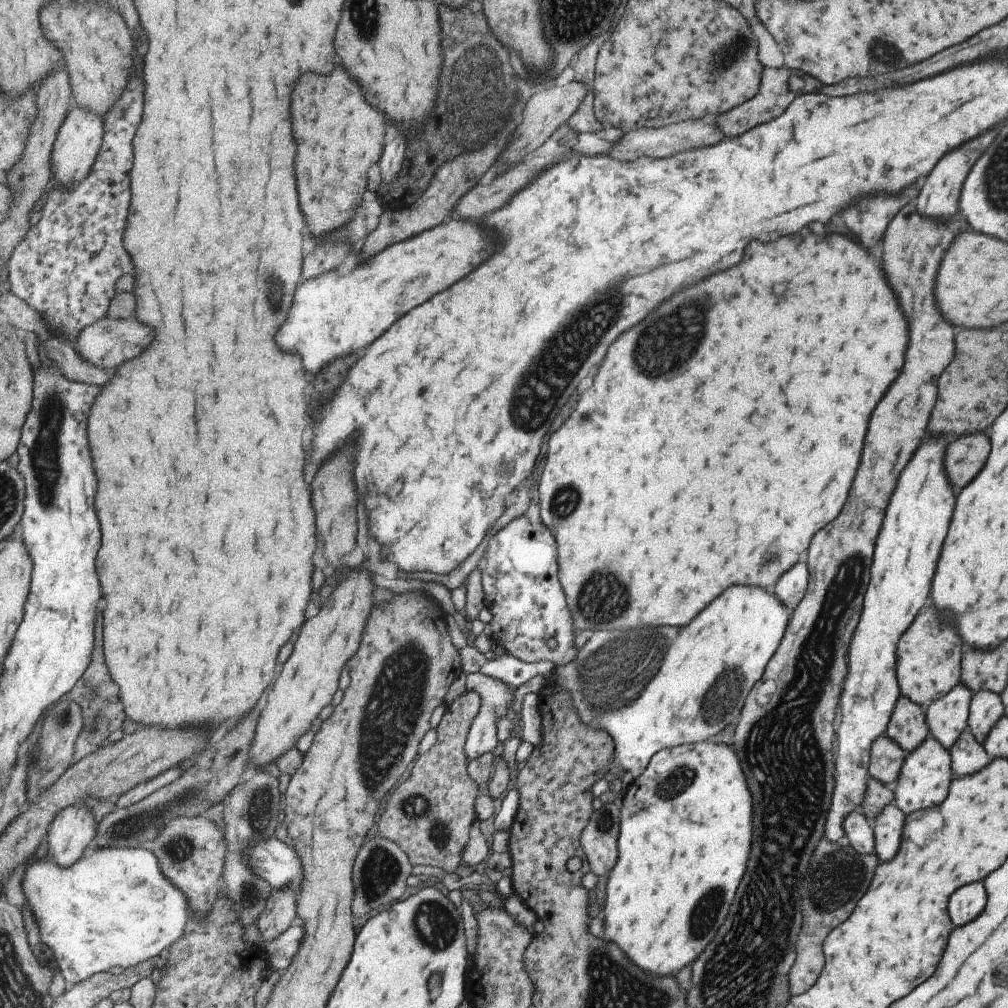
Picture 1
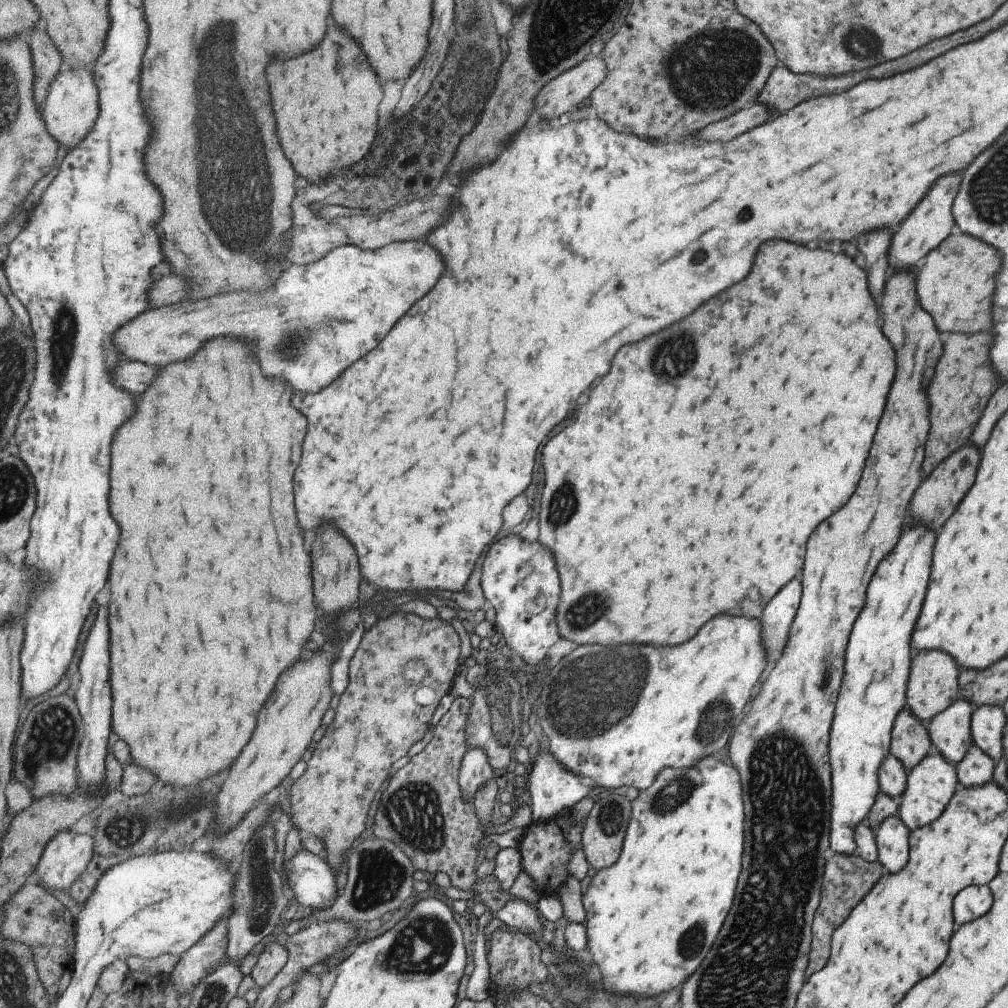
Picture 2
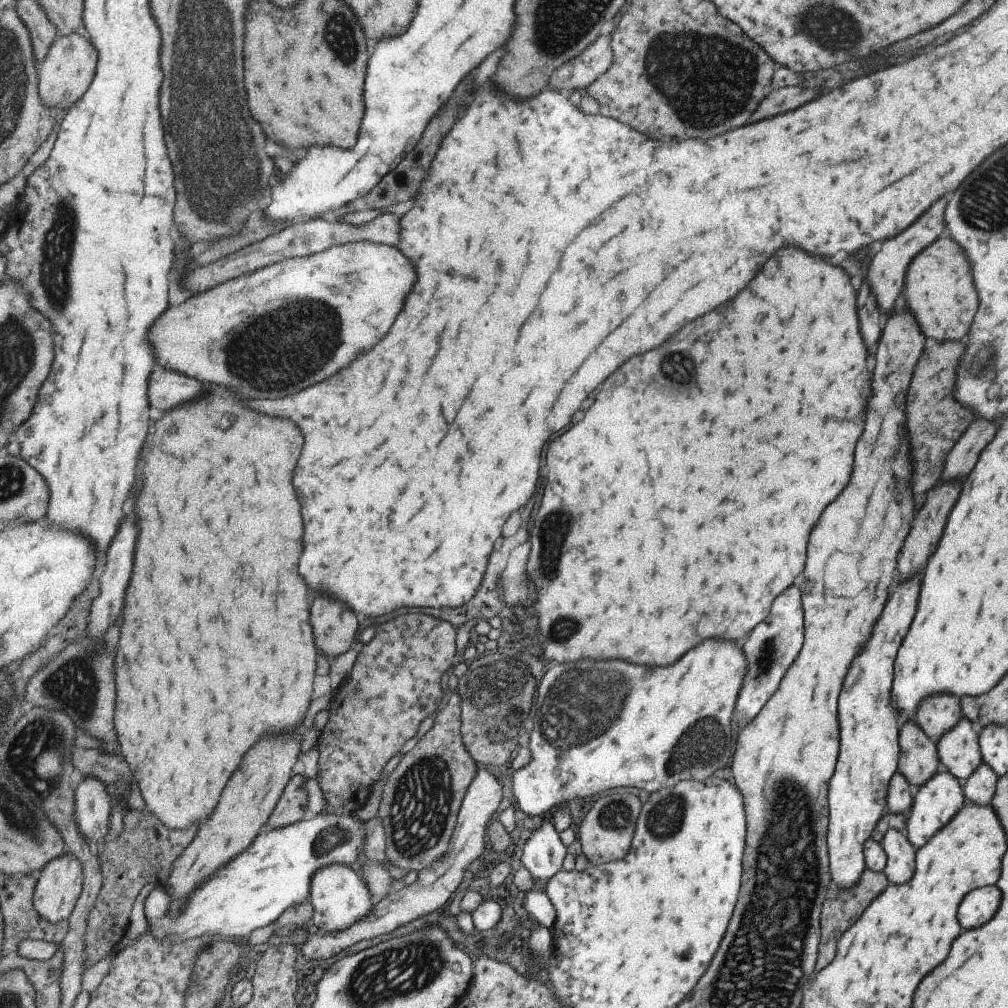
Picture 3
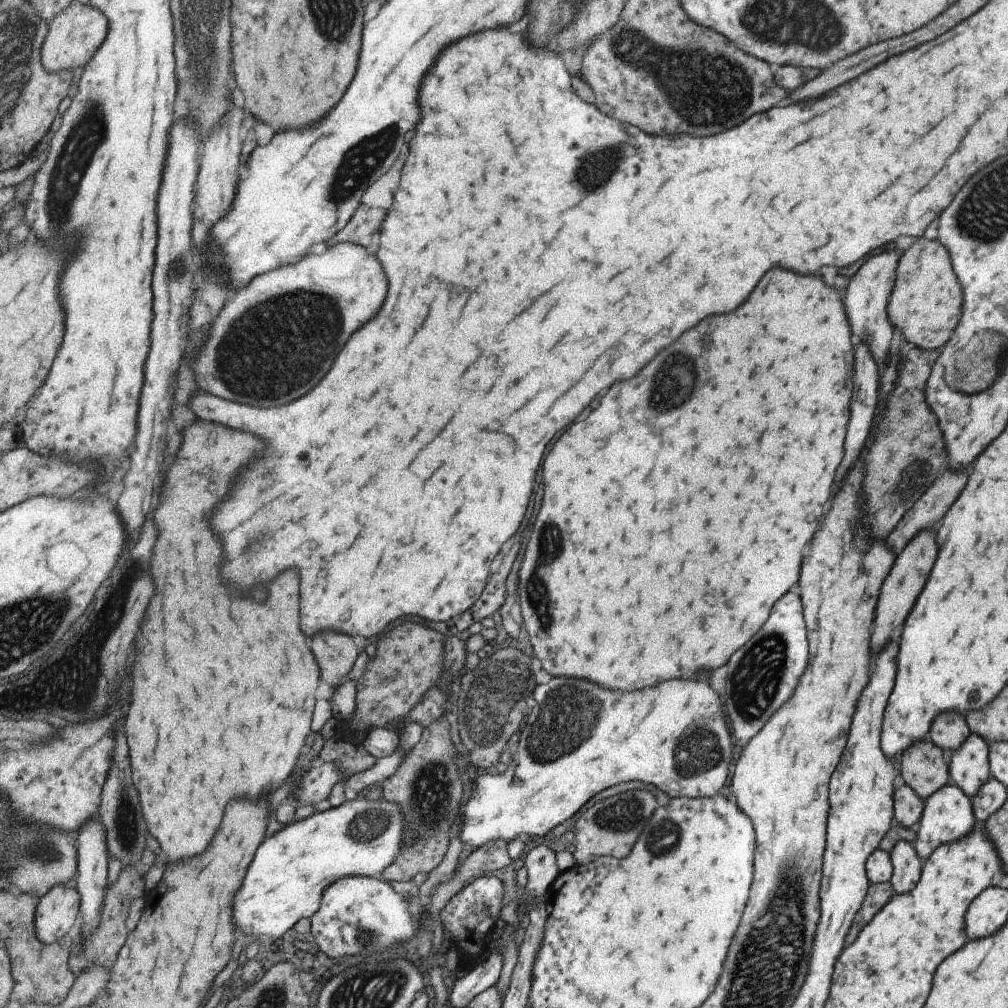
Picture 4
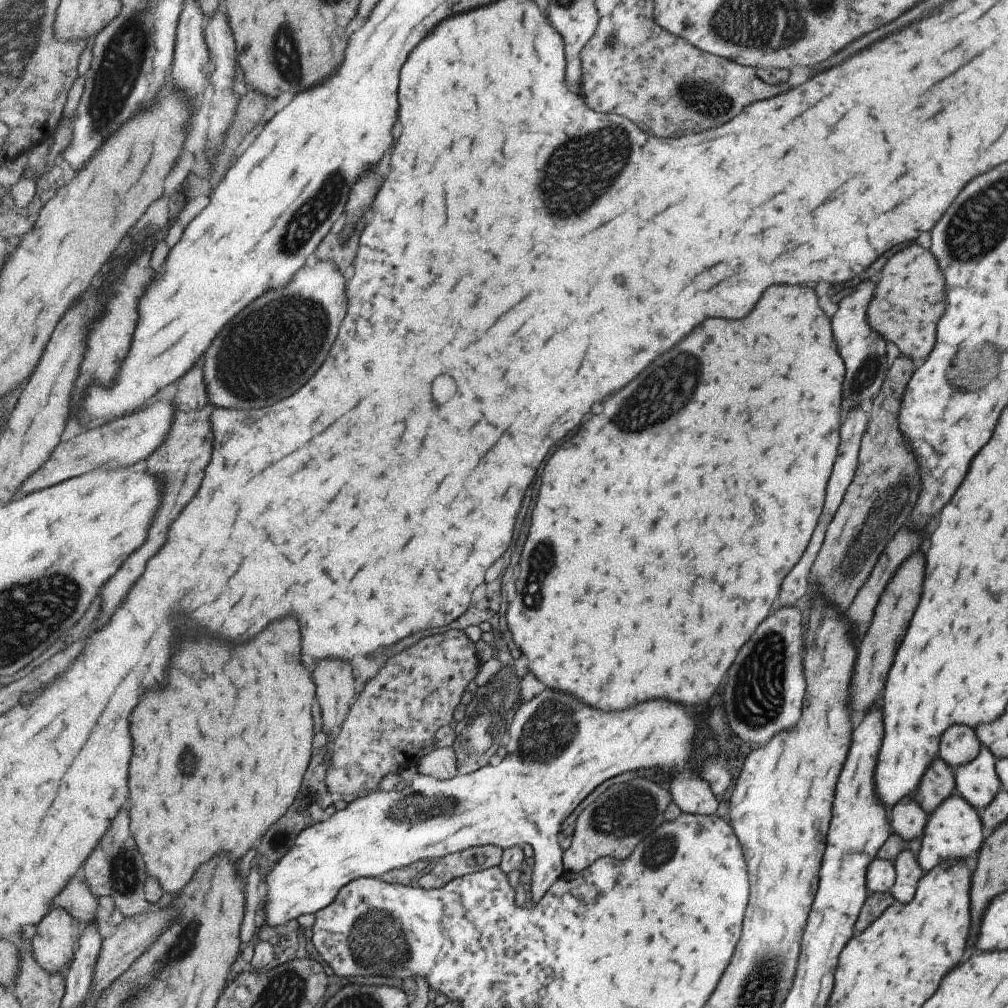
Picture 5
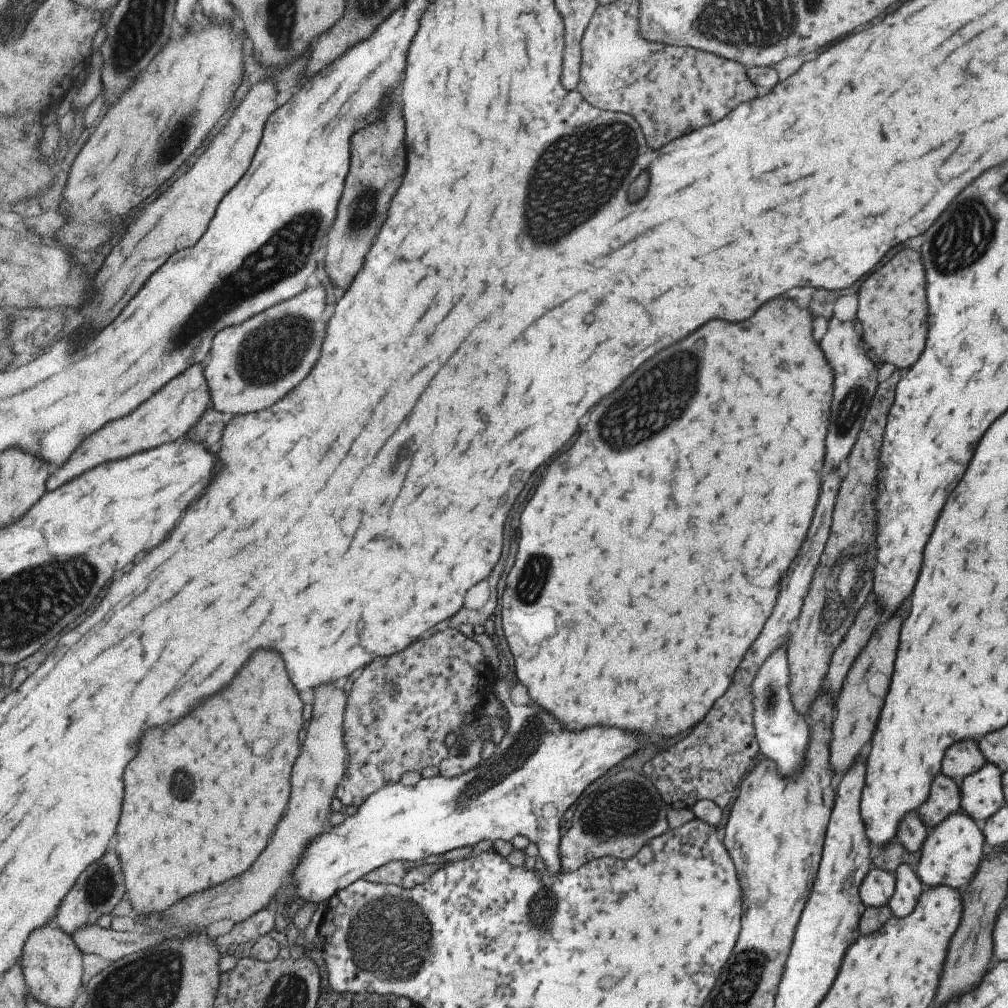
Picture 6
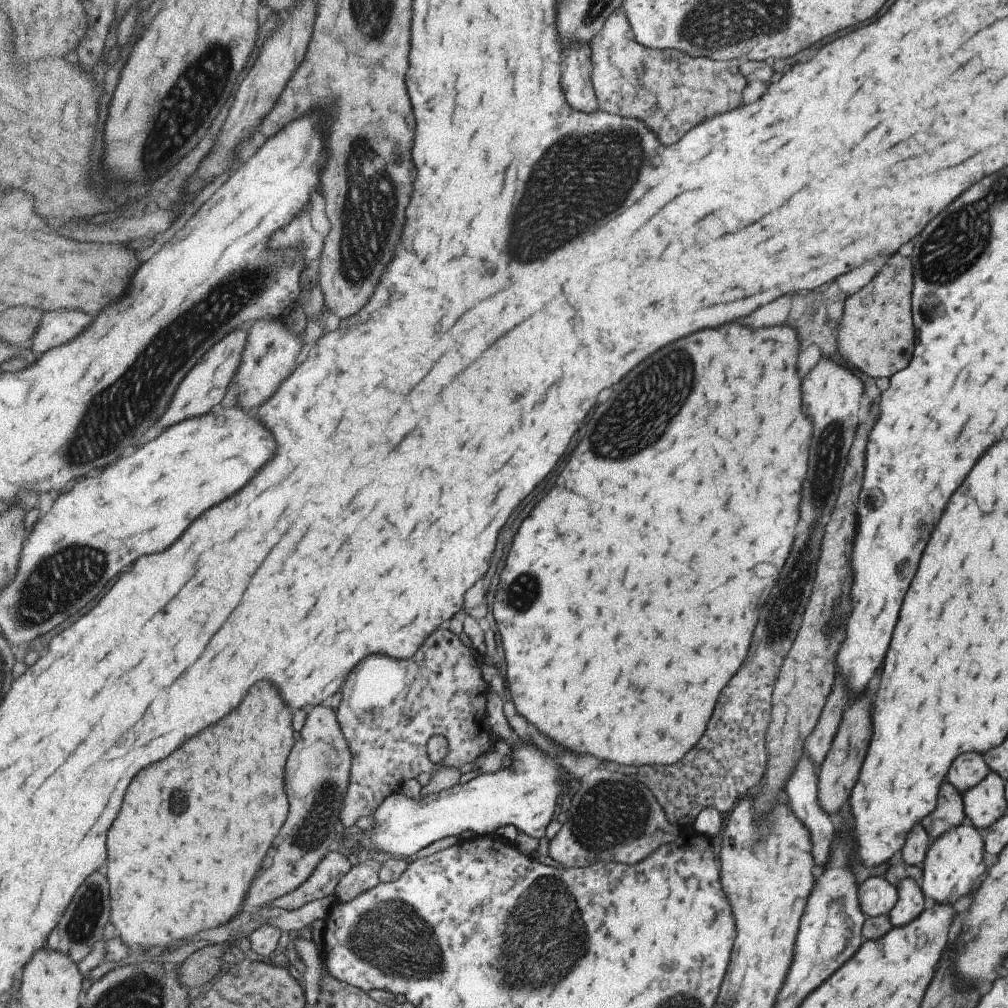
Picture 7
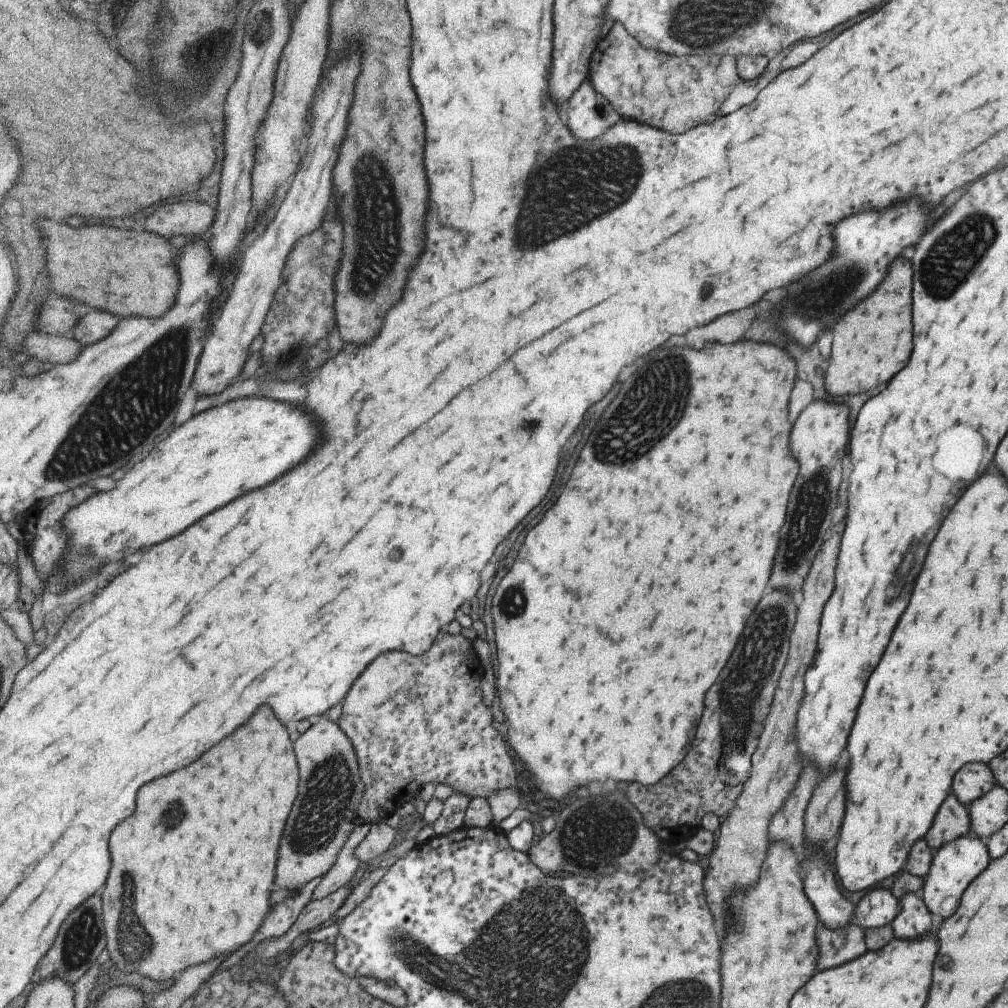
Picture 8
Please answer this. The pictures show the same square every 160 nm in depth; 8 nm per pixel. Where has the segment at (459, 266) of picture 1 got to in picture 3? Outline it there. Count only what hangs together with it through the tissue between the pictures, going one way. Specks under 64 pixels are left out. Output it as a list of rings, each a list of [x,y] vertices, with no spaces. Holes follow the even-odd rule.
[[[371,241],[345,243],[308,257],[287,259],[221,284],[211,292],[197,294],[179,308],[171,306],[169,312],[157,320],[151,342],[157,352],[157,362],[169,370],[187,376],[195,376],[195,370],[199,370],[199,374],[209,372],[213,378],[197,380],[203,384],[225,384],[247,398],[285,398],[335,376],[361,352],[377,346],[393,328],[415,282],[415,264],[399,252],[399,248]]]

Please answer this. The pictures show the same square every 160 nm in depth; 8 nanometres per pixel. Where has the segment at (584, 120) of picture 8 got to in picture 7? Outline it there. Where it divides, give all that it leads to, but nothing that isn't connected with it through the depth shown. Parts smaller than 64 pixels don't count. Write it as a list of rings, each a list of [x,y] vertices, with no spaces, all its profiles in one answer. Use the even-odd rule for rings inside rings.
[[[571,44],[567,50],[567,68],[563,72],[563,88],[565,96],[573,108],[581,112],[593,113],[599,109],[597,96],[592,82],[593,62],[590,44]]]

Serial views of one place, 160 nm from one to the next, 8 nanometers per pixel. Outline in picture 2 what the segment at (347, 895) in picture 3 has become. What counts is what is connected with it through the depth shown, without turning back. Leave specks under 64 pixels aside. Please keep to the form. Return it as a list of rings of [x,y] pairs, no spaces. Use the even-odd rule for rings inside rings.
[[[313,846],[299,851],[286,862],[283,871],[299,904],[328,909],[336,903],[333,894],[337,878],[327,860],[315,853]]]

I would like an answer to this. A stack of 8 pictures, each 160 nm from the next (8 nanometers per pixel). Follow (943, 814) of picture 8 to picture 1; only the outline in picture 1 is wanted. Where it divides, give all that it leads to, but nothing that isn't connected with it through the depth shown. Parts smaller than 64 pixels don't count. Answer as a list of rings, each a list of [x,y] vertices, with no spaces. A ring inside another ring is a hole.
[[[899,695],[891,711],[885,734],[906,753],[929,736],[923,709],[907,697]]]

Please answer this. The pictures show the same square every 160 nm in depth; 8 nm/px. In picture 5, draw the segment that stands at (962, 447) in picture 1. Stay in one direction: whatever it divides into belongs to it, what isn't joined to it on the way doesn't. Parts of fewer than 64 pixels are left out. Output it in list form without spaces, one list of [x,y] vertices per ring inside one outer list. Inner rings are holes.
[[[919,550],[913,552],[907,560],[901,562],[901,566],[895,570],[891,580],[887,582],[883,594],[879,596],[879,602],[875,606],[869,630],[863,634],[861,644],[857,648],[855,670],[853,670],[851,688],[849,688],[849,702],[851,702],[853,710],[867,710],[883,688],[883,680],[885,680],[885,674],[889,672],[895,648],[905,634],[905,628],[913,616],[913,610],[915,610],[919,594],[921,594],[923,566],[925,566],[923,554]]]

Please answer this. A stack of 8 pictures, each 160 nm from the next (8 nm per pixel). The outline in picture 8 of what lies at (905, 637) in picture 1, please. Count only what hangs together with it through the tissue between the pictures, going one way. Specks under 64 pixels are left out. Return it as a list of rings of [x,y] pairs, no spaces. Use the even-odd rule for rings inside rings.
[[[965,764],[961,766],[951,782],[951,792],[962,805],[983,796],[995,784],[993,775],[985,764]]]

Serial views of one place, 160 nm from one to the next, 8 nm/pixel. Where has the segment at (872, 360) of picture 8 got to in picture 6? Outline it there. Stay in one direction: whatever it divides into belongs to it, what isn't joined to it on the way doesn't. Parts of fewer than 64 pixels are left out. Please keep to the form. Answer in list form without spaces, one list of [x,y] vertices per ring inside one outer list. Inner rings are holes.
[[[899,250],[891,260],[867,276],[859,290],[855,318],[861,326],[861,339],[879,356],[878,362],[889,362],[895,368],[909,368],[915,364],[927,334],[925,278],[921,258],[915,250]]]

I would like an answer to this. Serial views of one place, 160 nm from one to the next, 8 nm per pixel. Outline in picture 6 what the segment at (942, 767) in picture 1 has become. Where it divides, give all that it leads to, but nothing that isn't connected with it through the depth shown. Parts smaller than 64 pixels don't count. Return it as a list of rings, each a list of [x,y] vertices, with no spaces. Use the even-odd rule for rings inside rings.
[[[961,811],[949,814],[926,834],[919,848],[919,860],[915,866],[915,874],[923,887],[936,887],[937,884],[959,888],[967,886],[977,870],[983,854],[984,836],[980,831],[980,823],[974,821]]]

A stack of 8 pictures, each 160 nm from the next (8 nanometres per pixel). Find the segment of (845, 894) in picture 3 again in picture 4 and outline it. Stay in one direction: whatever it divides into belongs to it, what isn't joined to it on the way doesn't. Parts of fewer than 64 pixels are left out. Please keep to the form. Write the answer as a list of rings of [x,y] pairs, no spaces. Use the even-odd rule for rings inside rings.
[[[885,882],[885,884],[870,883],[867,894],[863,902],[861,902],[861,908],[859,908],[859,912],[857,912],[857,916],[855,916],[849,932],[847,932],[847,936],[845,936],[845,946],[849,946],[849,944],[855,940],[857,932],[859,932],[859,930],[871,920],[871,916],[889,900],[891,894],[893,894],[893,890],[891,890],[889,882]]]

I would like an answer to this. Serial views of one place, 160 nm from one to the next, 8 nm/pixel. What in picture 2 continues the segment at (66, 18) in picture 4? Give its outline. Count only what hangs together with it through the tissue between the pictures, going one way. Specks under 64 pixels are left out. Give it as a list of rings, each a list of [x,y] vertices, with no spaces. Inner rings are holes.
[[[64,68],[54,80],[50,88],[46,103],[42,107],[42,114],[48,124],[48,130],[53,138],[61,144],[63,154],[75,149],[93,130],[97,124],[100,110],[100,88],[95,77],[89,70]]]

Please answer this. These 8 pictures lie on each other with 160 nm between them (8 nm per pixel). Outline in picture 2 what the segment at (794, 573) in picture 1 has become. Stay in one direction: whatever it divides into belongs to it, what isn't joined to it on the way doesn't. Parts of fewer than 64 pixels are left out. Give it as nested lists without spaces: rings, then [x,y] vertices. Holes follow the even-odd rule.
[[[793,578],[787,582],[773,600],[764,606],[760,616],[762,634],[762,645],[766,650],[766,662],[775,658],[781,650],[781,646],[787,640],[789,632],[789,622],[795,616],[795,610],[799,606],[799,596],[801,596],[801,584]]]

